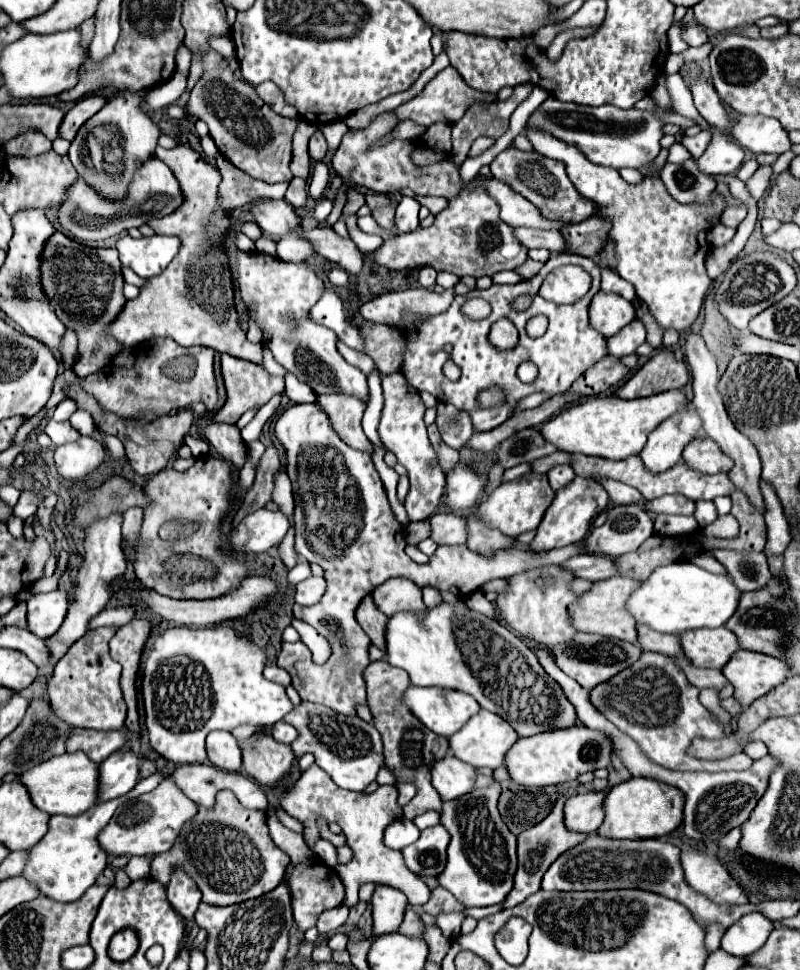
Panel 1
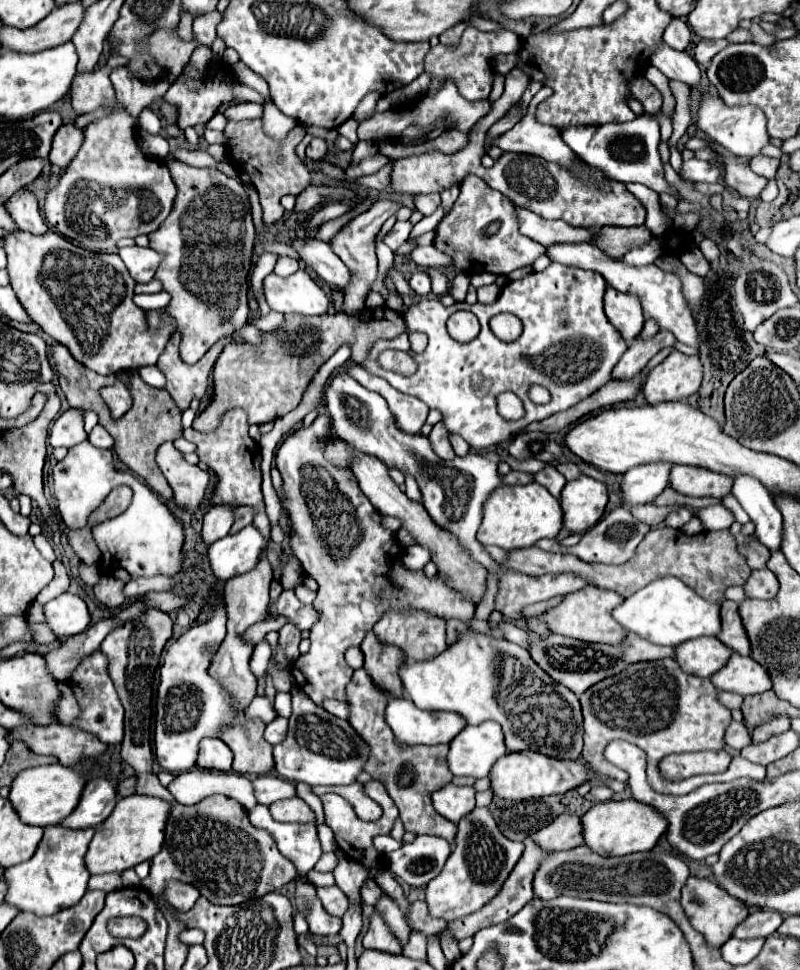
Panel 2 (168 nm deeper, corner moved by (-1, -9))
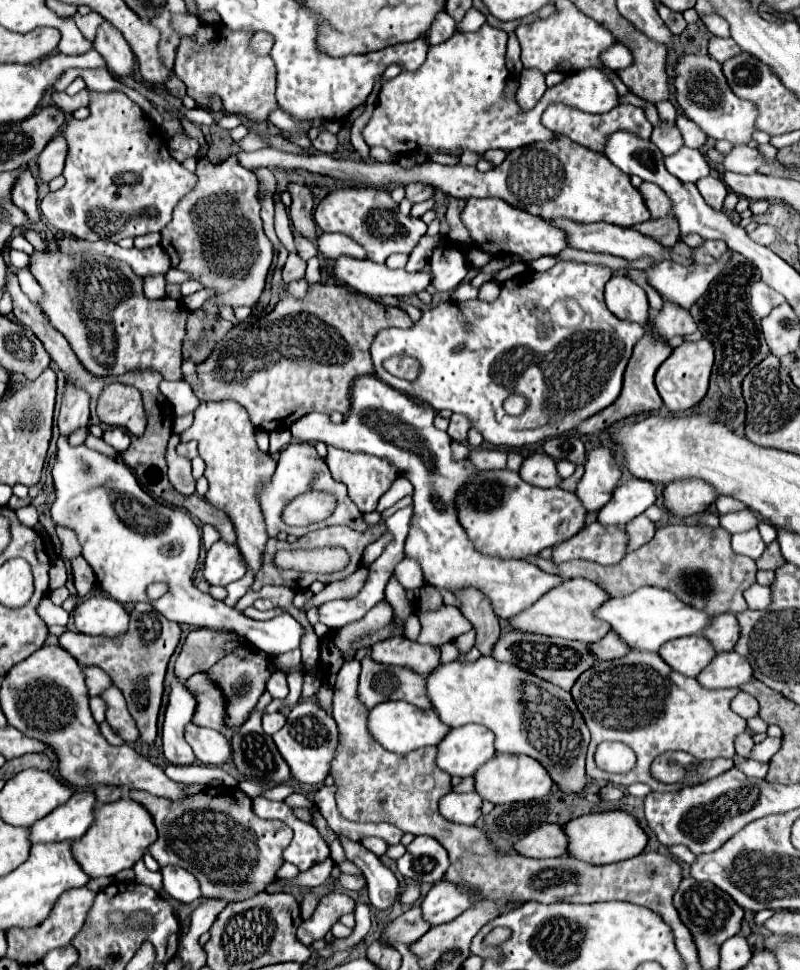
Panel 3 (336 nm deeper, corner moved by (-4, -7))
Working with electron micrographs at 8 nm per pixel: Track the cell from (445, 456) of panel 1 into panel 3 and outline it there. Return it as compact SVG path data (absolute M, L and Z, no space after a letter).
M453 414L447 434L451 436L451 440L463 442L463 440L467 440L469 428L471 428L471 424L469 424L469 418L467 418L467 416L463 416L463 414Z

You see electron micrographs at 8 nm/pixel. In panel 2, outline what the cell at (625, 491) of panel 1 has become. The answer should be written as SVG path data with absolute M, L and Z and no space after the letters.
M574 462L558 464L556 468L558 468L558 470L564 474L564 478L566 478L566 480L576 480L576 478L580 478L580 476L582 476L582 472L580 472L578 464L574 464Z

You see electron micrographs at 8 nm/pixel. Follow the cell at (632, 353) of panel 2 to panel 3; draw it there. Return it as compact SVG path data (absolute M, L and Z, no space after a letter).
M665 302L659 316L653 318L653 330L669 340L677 334L685 336L685 334L693 334L697 330L697 326L693 326L693 316L689 310L685 308L679 308L677 304L673 302Z

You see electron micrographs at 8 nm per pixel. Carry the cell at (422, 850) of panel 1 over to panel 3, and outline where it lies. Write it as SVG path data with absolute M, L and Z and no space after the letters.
M415 836L407 846L407 852L397 860L399 872L415 882L435 884L449 868L447 850L429 836Z

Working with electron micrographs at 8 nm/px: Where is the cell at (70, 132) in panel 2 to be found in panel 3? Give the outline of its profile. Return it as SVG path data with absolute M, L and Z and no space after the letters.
M63 136L53 138L41 152L39 156L39 178L43 182L51 182L53 178L57 178L63 172L63 164L65 164L65 156L67 156L67 144Z

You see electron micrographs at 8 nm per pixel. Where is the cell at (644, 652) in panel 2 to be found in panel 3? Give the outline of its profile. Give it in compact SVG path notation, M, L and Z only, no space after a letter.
M607 632L599 642L589 644L589 652L597 660L615 660L619 656L625 656L629 652L629 648L625 648L625 644L621 644L621 640L617 640L615 632Z

